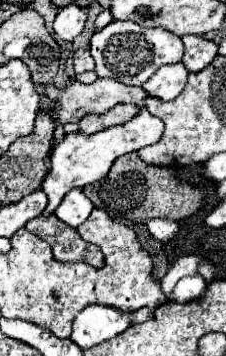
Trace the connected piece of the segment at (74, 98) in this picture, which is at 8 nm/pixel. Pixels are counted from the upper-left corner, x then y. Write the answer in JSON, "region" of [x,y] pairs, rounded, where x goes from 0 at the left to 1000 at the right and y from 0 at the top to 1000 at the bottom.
{"region":[[[429,222],[420,233],[350,233],[332,228],[314,244],[296,250],[252,250],[235,239],[199,244],[208,272],[252,284],[252,306],[243,306],[243,334],[252,346],[288,351],[288,346],[341,346],[376,317],[465,317],[482,312],[500,295],[518,289],[588,289],[588,295],[633,295],[633,284],[650,278],[642,250],[624,244],[580,244],[580,239],[535,239],[509,222]]]}

